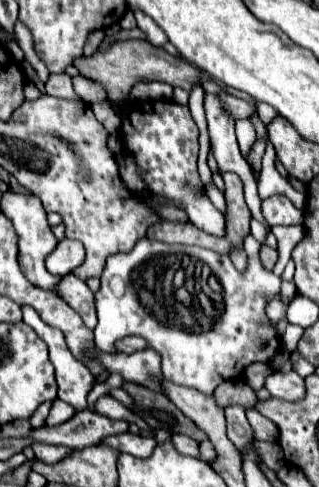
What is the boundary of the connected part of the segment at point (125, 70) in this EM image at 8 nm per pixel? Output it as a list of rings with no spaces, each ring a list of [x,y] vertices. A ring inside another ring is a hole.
[[[117,40],[109,44],[105,50],[97,50],[93,56],[81,56],[79,60],[75,60],[73,66],[79,70],[81,76],[103,84],[109,102],[113,104],[125,102],[129,98],[131,88],[143,80],[161,80],[171,86],[181,86],[185,90],[191,90],[193,82],[197,80],[201,82],[201,74],[195,66],[191,66],[183,58],[175,58],[167,54],[163,48],[155,48],[153,44],[141,40]]]

